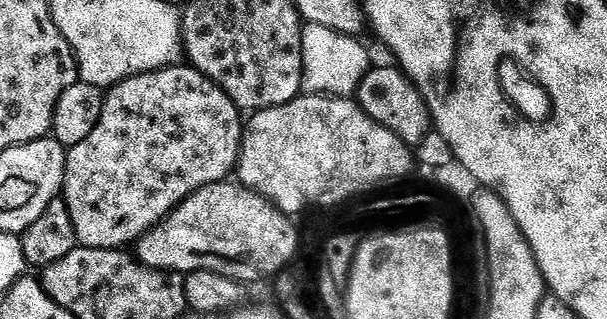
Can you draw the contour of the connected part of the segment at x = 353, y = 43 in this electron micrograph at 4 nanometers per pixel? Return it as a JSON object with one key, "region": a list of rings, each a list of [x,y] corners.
{"region":[[[308,23],[303,28],[303,88],[311,95],[347,99],[358,92],[365,74],[371,68],[368,51],[358,38],[343,35],[323,25]]]}

